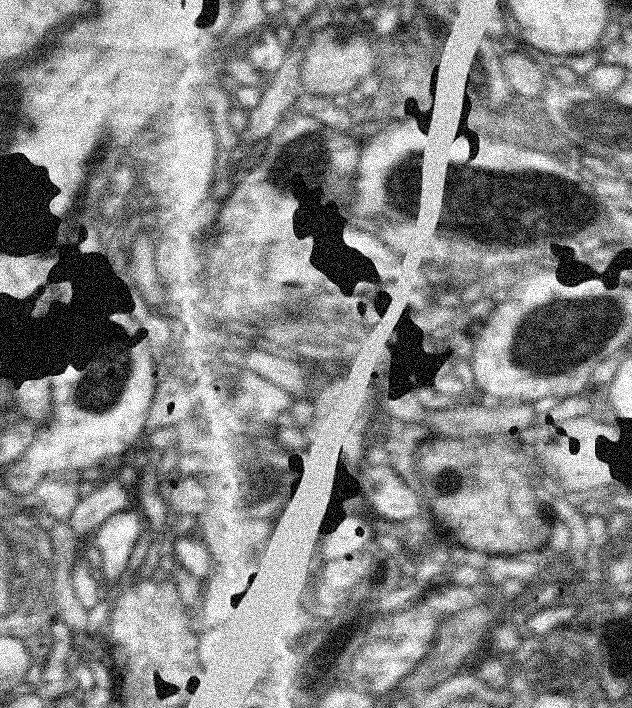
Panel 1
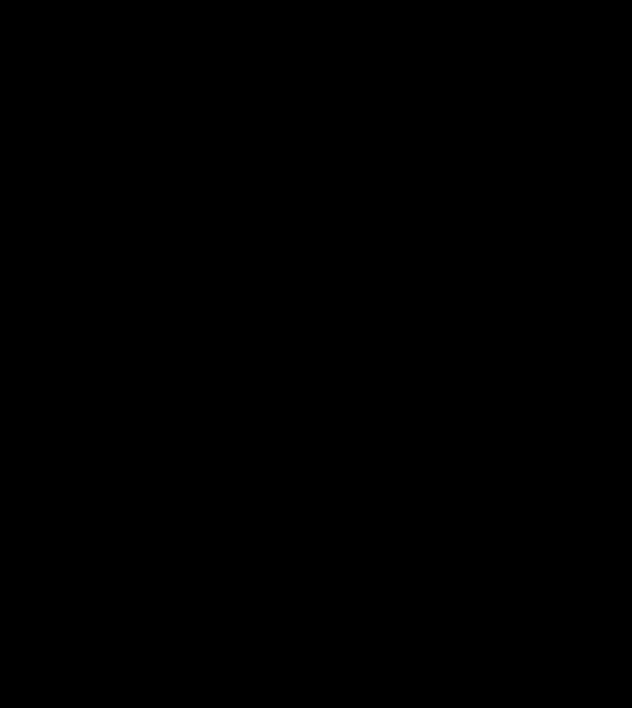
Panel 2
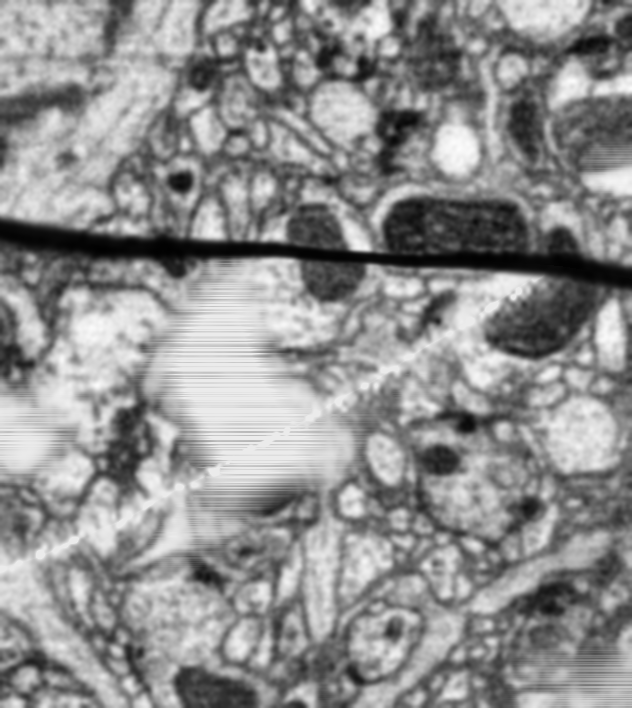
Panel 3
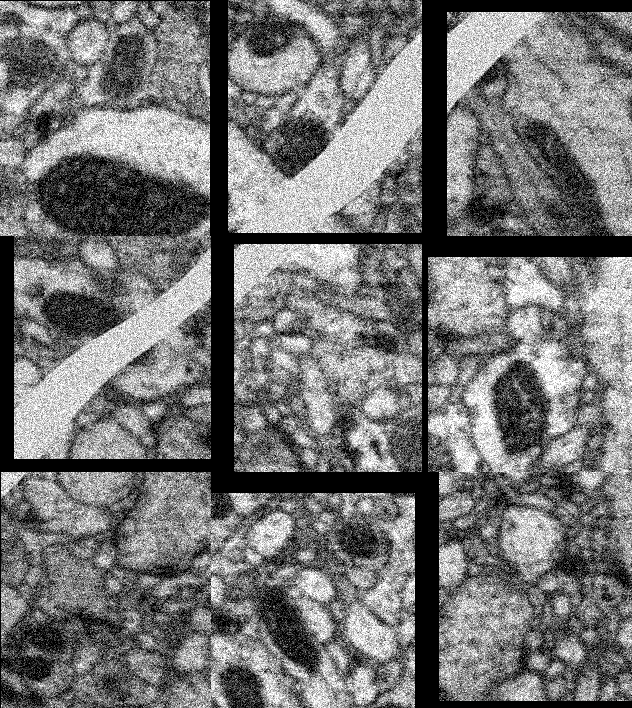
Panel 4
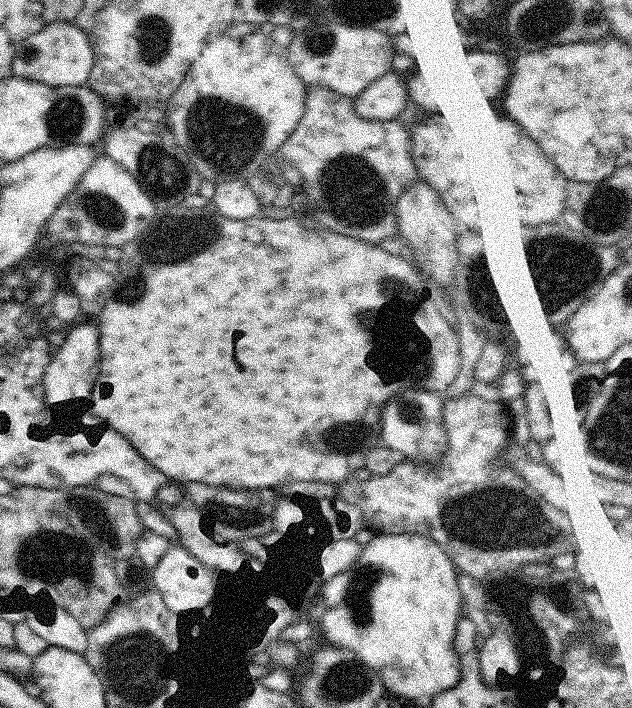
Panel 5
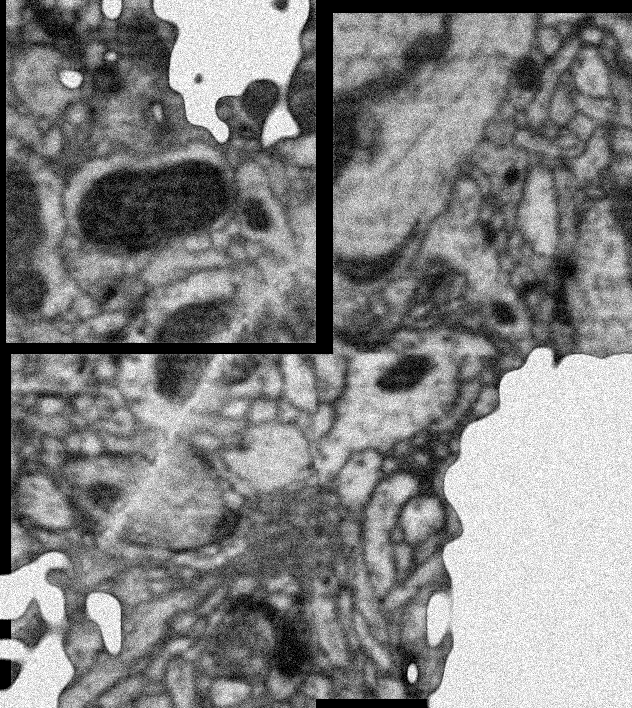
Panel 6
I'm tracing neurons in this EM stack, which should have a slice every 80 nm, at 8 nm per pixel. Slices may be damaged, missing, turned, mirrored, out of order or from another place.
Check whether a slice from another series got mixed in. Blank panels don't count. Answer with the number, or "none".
5

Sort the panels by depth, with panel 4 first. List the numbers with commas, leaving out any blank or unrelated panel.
4, 1, 6, 3

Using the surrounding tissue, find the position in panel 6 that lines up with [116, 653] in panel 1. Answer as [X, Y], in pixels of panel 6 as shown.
[411, 647]

